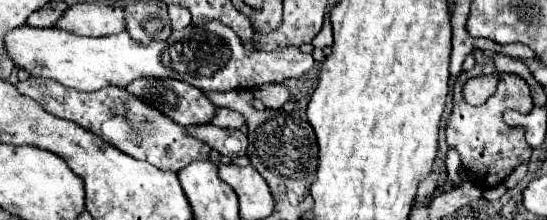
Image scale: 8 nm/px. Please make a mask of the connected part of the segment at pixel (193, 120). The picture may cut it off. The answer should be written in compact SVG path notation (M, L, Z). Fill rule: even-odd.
M137 78L135 82L125 86L127 92L131 92L133 96L137 96L139 100L143 100L145 104L157 108L159 112L167 114L167 118L171 118L173 122L181 124L181 126L191 126L191 124L209 124L213 118L213 112L217 110L215 104L209 102L209 98L197 90L195 86L189 86L181 80L173 80L173 78Z

